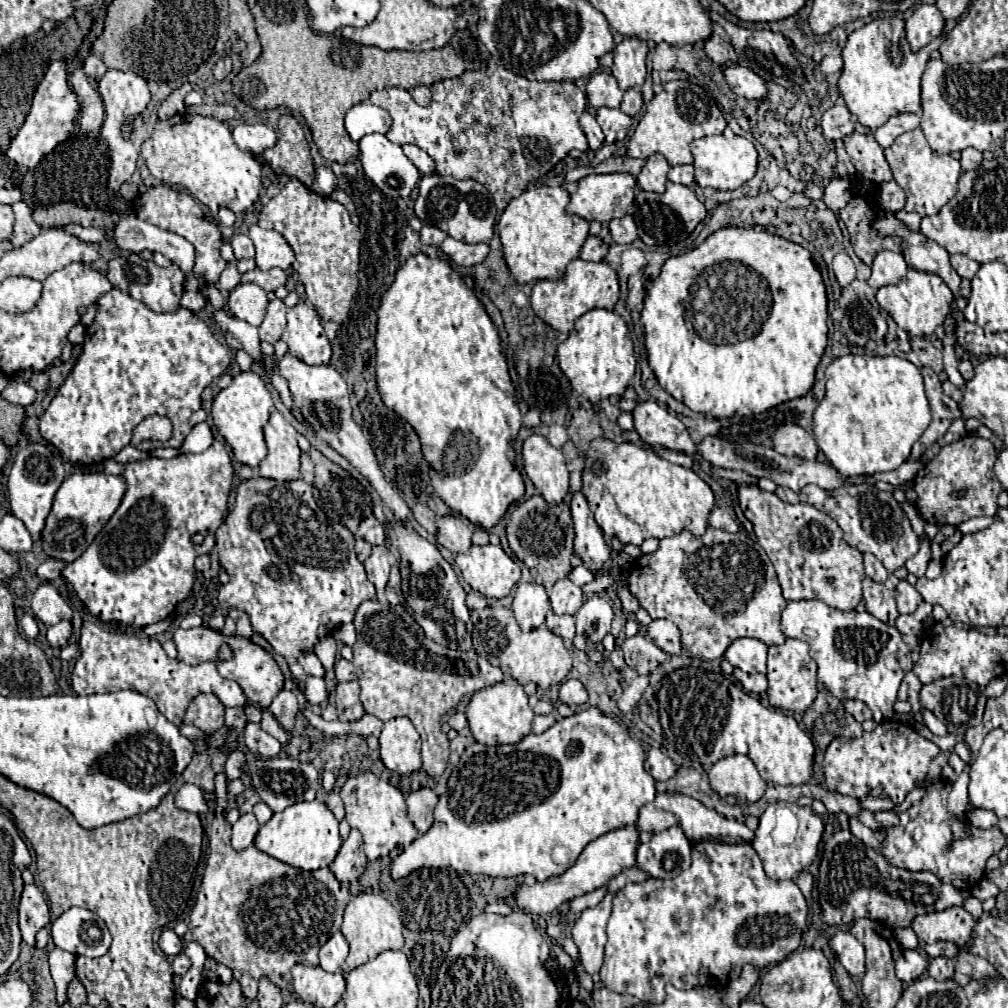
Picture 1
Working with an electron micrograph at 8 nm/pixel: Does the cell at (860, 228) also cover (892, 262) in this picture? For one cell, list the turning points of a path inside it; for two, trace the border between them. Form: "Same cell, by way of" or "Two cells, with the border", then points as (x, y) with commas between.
Two cells, with the border (871, 266), (873, 260), (876, 258), (876, 255), (880, 251), (890, 250), (895, 252), (901, 252)

